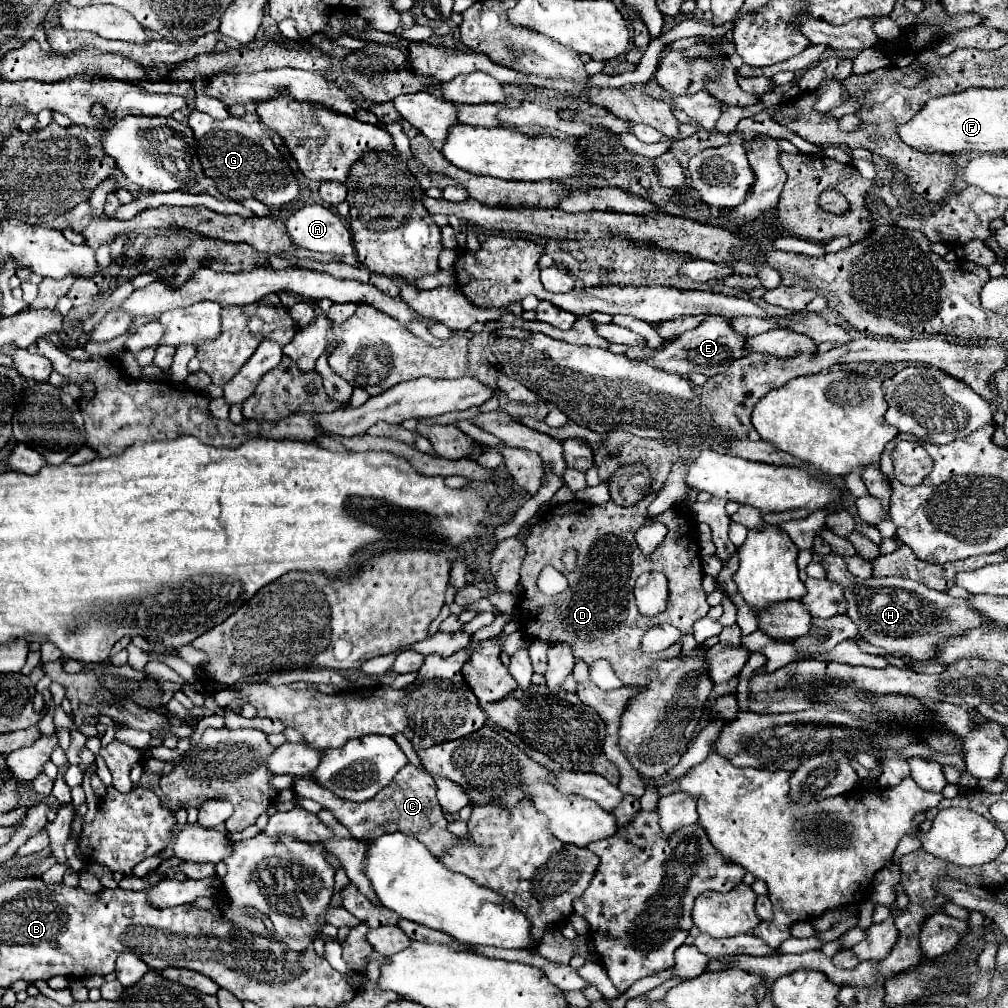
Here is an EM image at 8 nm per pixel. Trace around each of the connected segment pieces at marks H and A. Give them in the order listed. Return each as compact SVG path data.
M814 538L812 552L822 558L822 566L826 570L826 578L838 582L844 588L844 596L848 600L848 616L858 626L862 638L878 648L884 648L888 654L892 652L908 652L914 660L928 662L932 660L934 646L948 636L974 630L988 624L990 620L982 618L976 610L968 608L962 598L950 598L944 592L930 590L928 586L908 580L908 578L854 578L844 564L840 554L834 554L830 544L822 538Z
M310 204L284 220L284 232L294 246L322 254L352 254L352 234L328 208Z

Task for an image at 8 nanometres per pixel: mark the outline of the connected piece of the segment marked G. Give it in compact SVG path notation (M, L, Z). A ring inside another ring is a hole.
M192 110L188 126L194 130L198 142L198 158L206 176L214 178L218 190L230 198L256 198L266 206L286 206L298 198L300 188L290 164L282 158L280 150L270 136L264 134L264 124L250 124L244 118L212 120L208 114ZM292 176L292 182L290 182Z

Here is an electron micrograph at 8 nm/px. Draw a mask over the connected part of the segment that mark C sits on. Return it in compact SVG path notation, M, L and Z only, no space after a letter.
M406 764L394 776L394 782L386 790L382 790L372 800L362 802L362 806L354 806L354 802L344 802L344 800L336 798L330 790L324 790L314 780L312 780L312 786L294 786L294 792L298 796L310 798L310 800L322 804L322 808L330 810L338 818L338 822L342 822L348 828L348 832L356 840L376 840L382 834L402 832L406 836L420 840L436 856L442 856L450 846L460 844L460 838L448 830L448 820L444 818L442 808L436 800L434 778L424 768L416 768L414 764Z

